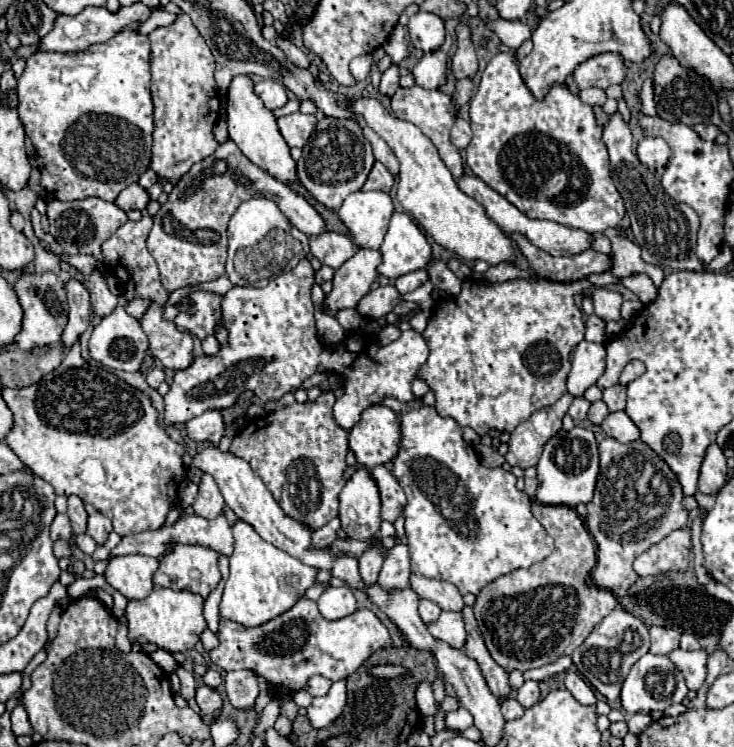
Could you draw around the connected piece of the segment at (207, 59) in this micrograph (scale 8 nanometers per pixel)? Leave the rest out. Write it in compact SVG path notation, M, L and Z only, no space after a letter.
M183 13L169 27L149 33L151 41L151 93L155 105L151 169L167 181L177 183L195 163L217 149L213 125L219 119L219 97L215 89L215 59L191 19Z

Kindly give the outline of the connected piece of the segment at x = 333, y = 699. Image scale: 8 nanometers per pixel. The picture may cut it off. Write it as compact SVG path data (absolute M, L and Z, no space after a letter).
M335 681L325 697L315 697L311 707L307 707L307 715L311 719L311 725L317 729L331 725L339 717L339 713L343 711L345 703L347 703L345 681Z

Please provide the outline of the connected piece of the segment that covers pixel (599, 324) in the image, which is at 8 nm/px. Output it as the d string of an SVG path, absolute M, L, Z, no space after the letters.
M591 315L591 317L587 319L585 339L587 339L587 341L593 341L593 343L603 343L603 341L605 341L605 323L603 323L597 315Z

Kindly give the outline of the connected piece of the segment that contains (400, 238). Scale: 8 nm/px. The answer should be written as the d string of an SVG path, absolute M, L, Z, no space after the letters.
M393 213L381 253L383 263L377 271L391 281L411 271L425 269L431 261L431 245L407 213Z

